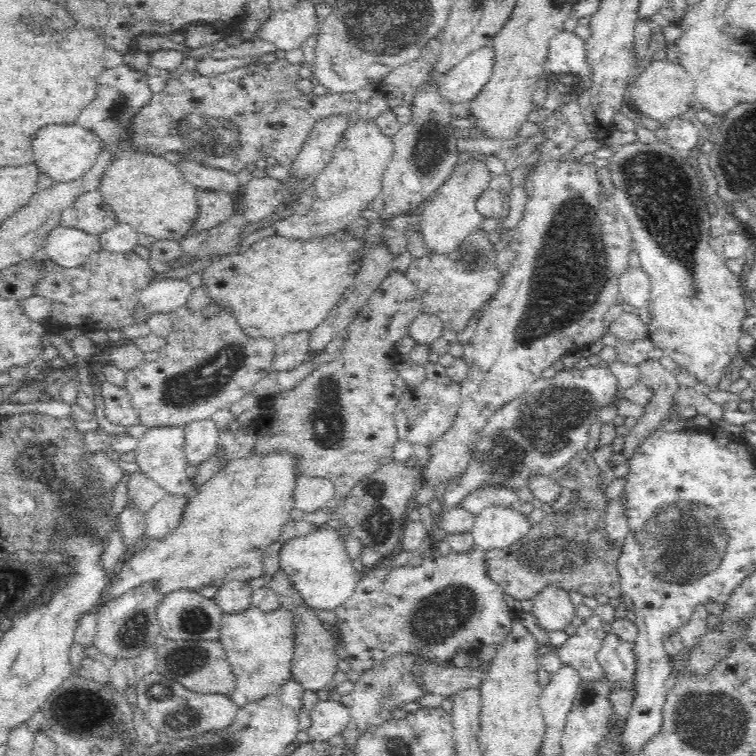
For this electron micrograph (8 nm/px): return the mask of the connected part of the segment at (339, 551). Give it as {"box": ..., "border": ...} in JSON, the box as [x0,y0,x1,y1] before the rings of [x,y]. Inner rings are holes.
{"box":[280,529,358,610],"border":[[[321,529],[302,538],[283,542],[280,552],[280,571],[284,571],[294,583],[296,591],[302,595],[305,603],[316,610],[335,610],[342,607],[357,591],[358,576],[352,559],[345,548],[344,530]]]}

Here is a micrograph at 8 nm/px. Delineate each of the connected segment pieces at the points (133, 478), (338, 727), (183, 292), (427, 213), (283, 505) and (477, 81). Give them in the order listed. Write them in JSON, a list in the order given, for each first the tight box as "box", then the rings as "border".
[{"box":[127,467,168,513],"border":[[[131,467],[127,480],[127,498],[130,505],[148,513],[162,498],[168,495],[155,480],[148,478],[138,469]]]},{"box":[307,700,350,742],"border":[[[323,700],[309,712],[312,726],[307,730],[310,742],[326,742],[340,734],[350,722],[348,707],[334,700]]]},{"box":[141,278,193,314],"border":[[[174,278],[156,279],[141,292],[142,302],[145,302],[149,314],[158,312],[170,313],[172,310],[187,304],[193,293],[190,284]]]},{"box":[418,160,492,252],"border":[[[468,160],[466,164],[458,164],[454,168],[451,176],[430,199],[431,203],[428,203],[418,214],[424,242],[428,249],[433,248],[433,252],[450,252],[451,249],[458,248],[458,244],[466,240],[466,236],[470,236],[481,226],[485,217],[476,211],[476,200],[488,190],[490,180],[492,180],[490,172],[480,160]]]},{"box":[104,452,298,601],"border":[[[275,452],[266,456],[250,455],[227,463],[212,478],[208,478],[188,502],[177,528],[166,537],[152,539],[147,545],[139,546],[136,552],[120,566],[120,572],[110,576],[104,601],[118,598],[129,590],[144,584],[156,586],[160,598],[176,591],[199,592],[206,586],[224,587],[234,581],[250,581],[265,577],[263,555],[266,546],[282,540],[283,528],[291,522],[290,512],[295,508],[293,498],[298,474],[294,472],[296,459],[286,452]]]},{"box":[436,47,495,110],"border":[[[491,47],[472,52],[462,63],[442,74],[436,81],[439,96],[452,106],[463,104],[467,110],[472,100],[484,90],[490,80],[495,62]]]}]

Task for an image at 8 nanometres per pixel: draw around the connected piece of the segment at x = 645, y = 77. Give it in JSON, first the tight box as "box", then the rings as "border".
{"box":[628,58,696,125],"border":[[[668,58],[665,60],[653,60],[644,72],[634,76],[633,83],[635,86],[630,88],[628,92],[630,93],[630,98],[634,99],[639,115],[648,116],[666,125],[674,116],[691,115],[690,106],[694,100],[696,82],[682,65],[670,62]]]}

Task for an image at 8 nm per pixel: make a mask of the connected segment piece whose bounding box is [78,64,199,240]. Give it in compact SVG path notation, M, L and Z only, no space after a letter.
M125 64L105 68L97 77L96 97L78 118L78 126L92 128L103 141L103 148L111 152L111 164L103 172L97 189L114 211L118 223L129 224L139 233L156 239L182 239L191 230L199 213L196 186L172 162L132 147L132 122L154 96L148 88L149 72L137 71Z

